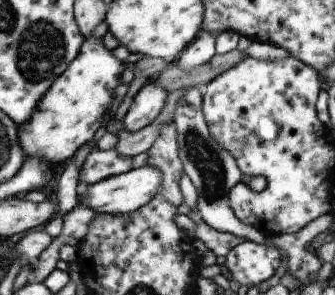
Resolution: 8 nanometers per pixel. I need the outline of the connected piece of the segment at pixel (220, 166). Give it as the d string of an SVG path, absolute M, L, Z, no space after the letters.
M194 86L185 88L181 98L173 105L171 119L177 133L178 155L181 157L183 173L188 176L197 193L197 211L200 213L202 221L216 231L231 233L257 245L264 244L269 248L274 248L281 255L280 260L284 259L284 267L288 269L287 254L273 242L273 238L263 236L251 225L240 223L228 205L228 190L235 183L244 182L253 191L260 192L265 186L265 179L260 175L248 177L241 174L232 156L210 137L201 110L201 91Z

